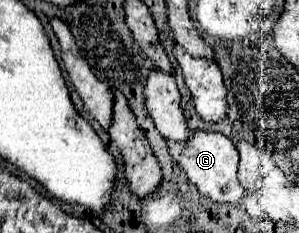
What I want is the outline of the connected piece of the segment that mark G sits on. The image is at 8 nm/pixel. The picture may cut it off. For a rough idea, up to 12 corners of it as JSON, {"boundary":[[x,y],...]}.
{"boundary":[[221,133],[167,141],[189,181],[215,203],[239,203],[239,153]]}

